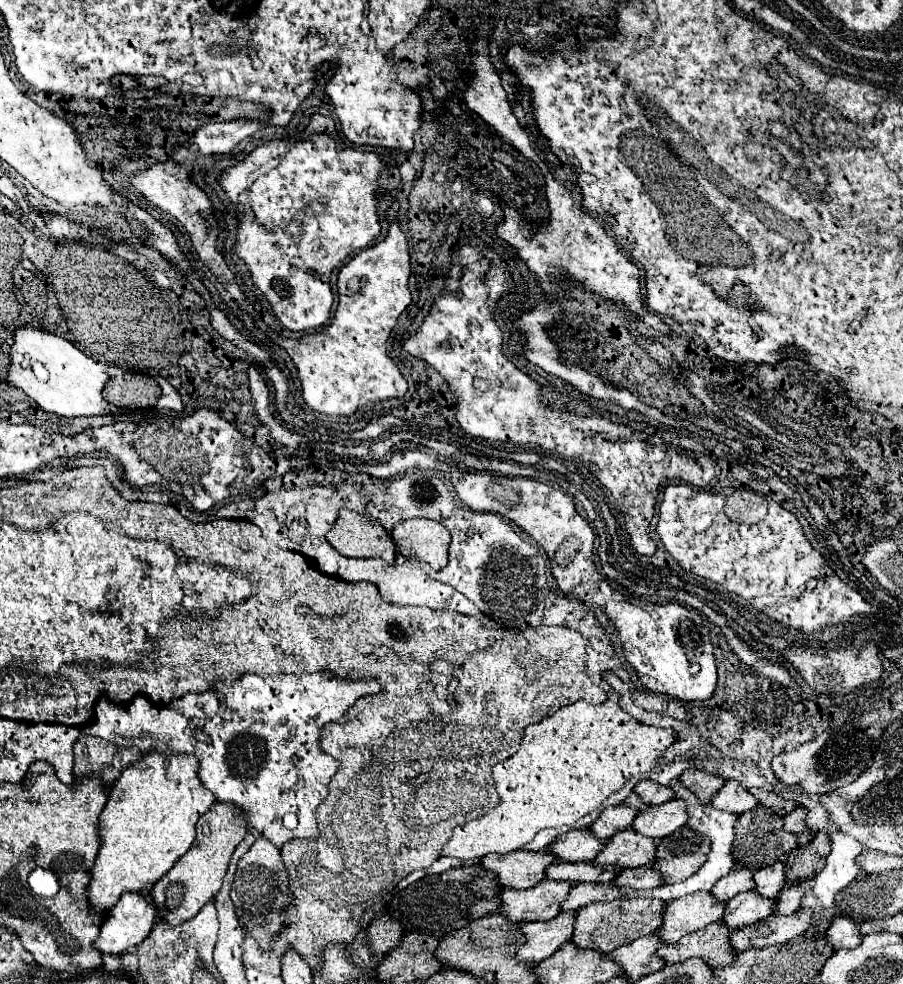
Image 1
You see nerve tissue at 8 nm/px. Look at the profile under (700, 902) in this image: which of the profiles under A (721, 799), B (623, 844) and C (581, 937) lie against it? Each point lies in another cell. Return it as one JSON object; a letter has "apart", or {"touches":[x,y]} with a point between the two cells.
{"A":"apart","B":"apart","C":{"touches":[662,922]}}

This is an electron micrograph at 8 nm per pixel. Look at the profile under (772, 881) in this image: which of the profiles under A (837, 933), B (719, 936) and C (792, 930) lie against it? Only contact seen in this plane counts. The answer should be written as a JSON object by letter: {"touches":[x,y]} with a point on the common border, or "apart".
{"A":"apart","B":"apart","C":"apart"}

